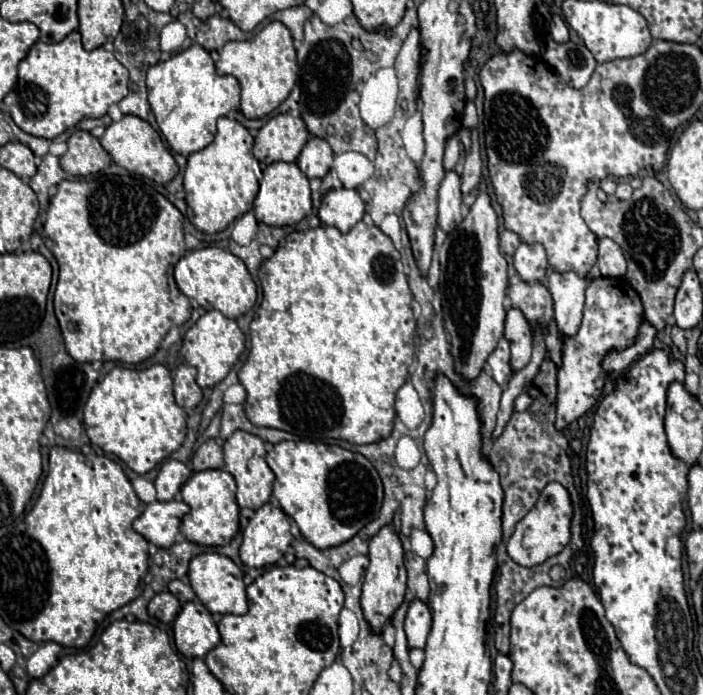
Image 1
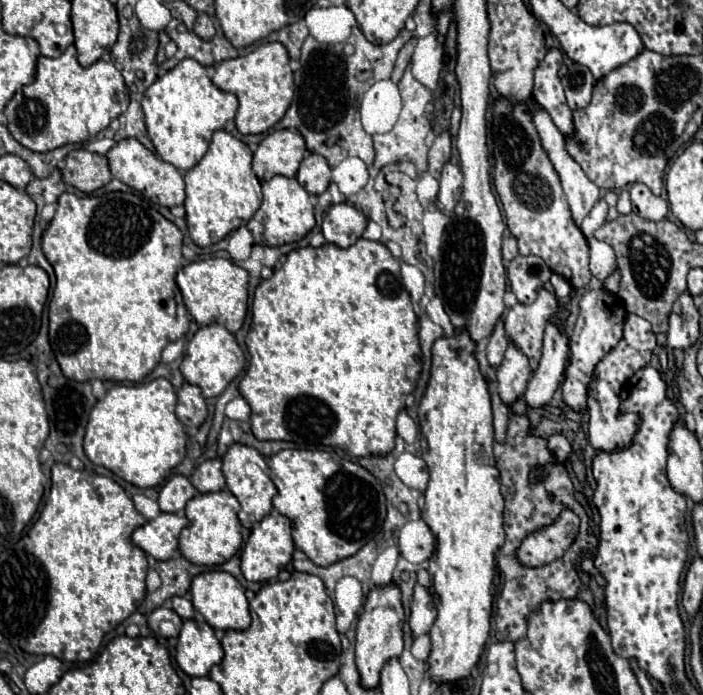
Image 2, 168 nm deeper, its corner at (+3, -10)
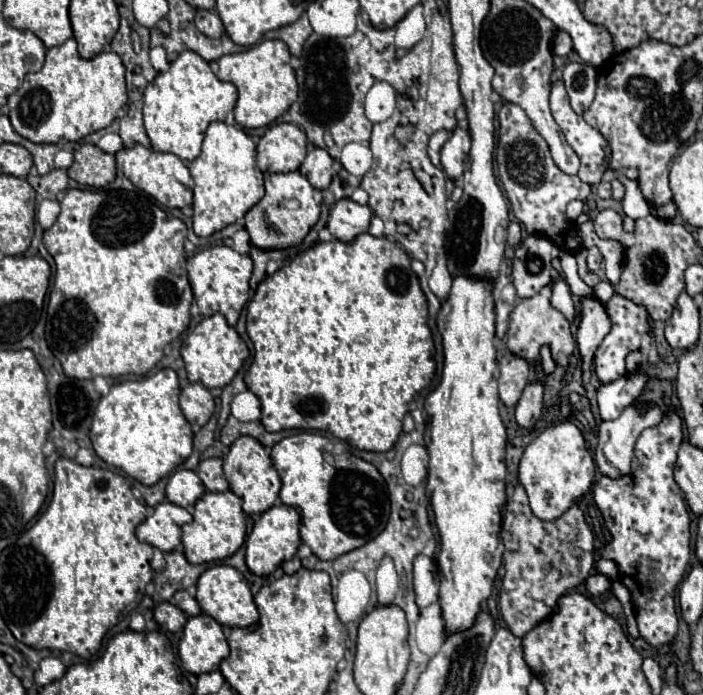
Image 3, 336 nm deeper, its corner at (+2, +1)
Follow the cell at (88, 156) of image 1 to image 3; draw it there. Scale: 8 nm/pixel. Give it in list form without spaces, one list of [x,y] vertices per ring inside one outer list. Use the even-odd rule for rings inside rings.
[[[82,143],[74,151],[74,163],[68,175],[88,187],[104,187],[116,177],[116,161],[112,153],[98,149],[92,143]]]

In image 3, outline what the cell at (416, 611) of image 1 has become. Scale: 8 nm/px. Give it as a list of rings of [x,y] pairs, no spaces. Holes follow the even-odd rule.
[[[418,555],[414,559],[414,591],[416,591],[416,605],[420,609],[438,601],[438,569],[434,559],[426,555]]]

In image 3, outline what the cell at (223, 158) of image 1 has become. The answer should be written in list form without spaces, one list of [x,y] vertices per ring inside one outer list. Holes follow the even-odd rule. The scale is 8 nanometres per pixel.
[[[222,121],[212,123],[206,129],[202,153],[194,161],[188,161],[186,167],[190,169],[190,175],[196,183],[192,223],[198,237],[208,237],[236,223],[264,197],[262,173],[256,167],[256,145],[244,133],[244,129],[236,125],[226,125]]]

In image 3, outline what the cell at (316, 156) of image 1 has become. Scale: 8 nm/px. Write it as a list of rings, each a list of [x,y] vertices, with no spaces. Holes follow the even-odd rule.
[[[310,147],[304,163],[300,165],[300,173],[316,187],[316,189],[326,189],[332,181],[332,163],[334,159],[328,155],[326,149],[320,147]]]

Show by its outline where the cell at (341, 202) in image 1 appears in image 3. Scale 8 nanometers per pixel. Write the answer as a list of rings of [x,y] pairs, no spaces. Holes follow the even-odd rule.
[[[340,199],[330,209],[326,227],[336,239],[350,243],[368,229],[370,217],[372,217],[372,211],[368,205],[360,205],[352,199]]]

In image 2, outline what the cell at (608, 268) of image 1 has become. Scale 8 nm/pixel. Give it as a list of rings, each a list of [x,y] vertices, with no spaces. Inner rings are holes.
[[[589,238],[589,250],[591,250],[591,264],[589,264],[591,274],[603,282],[617,268],[615,252],[609,244],[597,238]]]

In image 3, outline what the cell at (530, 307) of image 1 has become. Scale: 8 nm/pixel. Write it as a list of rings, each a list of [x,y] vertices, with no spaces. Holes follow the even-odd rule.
[[[546,285],[540,293],[536,293],[534,297],[528,299],[520,299],[514,307],[514,311],[510,313],[510,329],[508,329],[508,349],[518,355],[524,357],[526,361],[534,361],[540,357],[540,347],[542,345],[550,345],[552,349],[552,357],[558,365],[568,365],[568,357],[574,351],[574,337],[570,333],[570,323],[568,319],[556,311],[550,305],[550,285]]]

